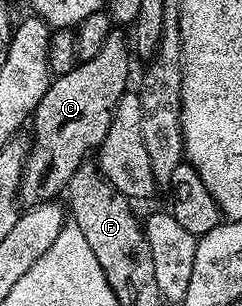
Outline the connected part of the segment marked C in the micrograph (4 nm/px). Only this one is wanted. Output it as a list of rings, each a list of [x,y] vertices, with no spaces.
[[[111,31],[106,40],[106,46],[92,59],[78,61],[68,75],[54,77],[50,82],[48,91],[44,91],[44,99],[34,108],[32,126],[34,125],[34,138],[30,141],[30,150],[25,150],[22,178],[18,183],[17,200],[23,206],[33,207],[53,202],[58,192],[65,190],[70,184],[72,175],[83,168],[86,152],[97,150],[99,143],[108,135],[110,120],[114,114],[116,103],[123,93],[127,92],[126,80],[130,77],[131,50],[128,41],[118,31]]]

